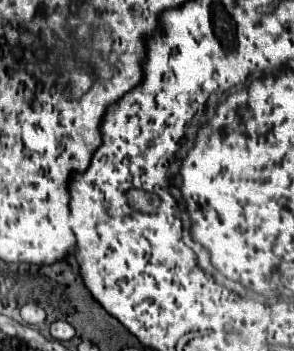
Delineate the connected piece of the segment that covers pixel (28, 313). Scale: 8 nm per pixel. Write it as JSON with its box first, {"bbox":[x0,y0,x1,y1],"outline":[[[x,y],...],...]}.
{"bbox":[20,303,46,325],"outline":[[[26,303],[26,305],[20,309],[20,315],[22,315],[24,323],[28,323],[28,325],[40,325],[40,323],[44,323],[44,319],[46,319],[44,309],[38,307],[36,303]]]}

